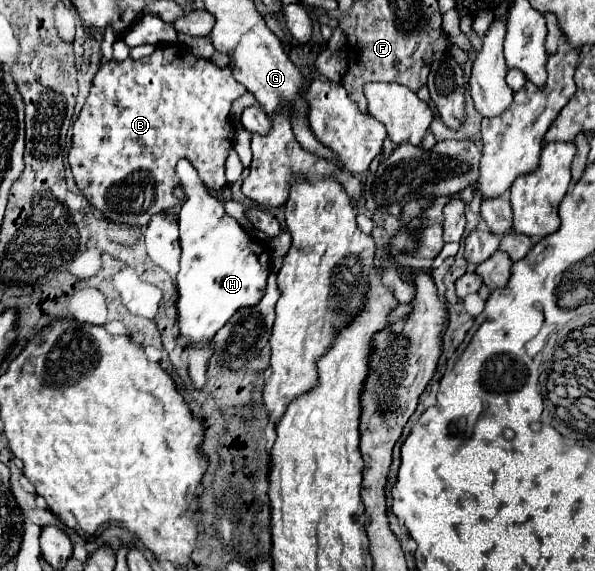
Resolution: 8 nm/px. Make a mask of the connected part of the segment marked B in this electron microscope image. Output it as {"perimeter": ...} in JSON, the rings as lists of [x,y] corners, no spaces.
{"perimeter":[[[159,45],[151,57],[103,63],[73,125],[69,165],[77,187],[105,219],[125,225],[147,225],[153,215],[165,213],[179,203],[175,195],[175,187],[181,187],[175,171],[179,159],[191,161],[207,187],[225,187],[223,165],[235,137],[229,111],[233,101],[245,93],[247,89],[235,81],[231,67],[219,69],[209,59],[195,57],[185,45]]]}

